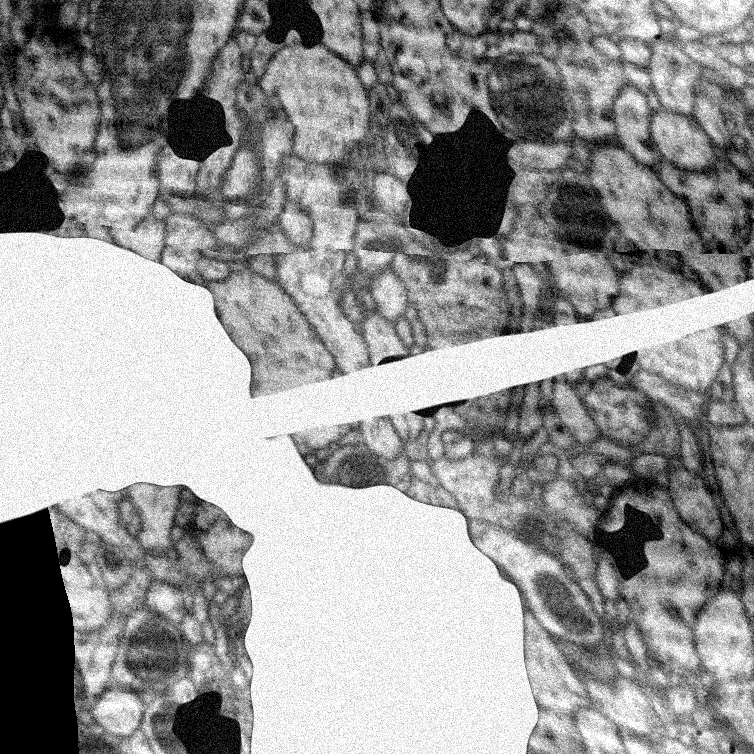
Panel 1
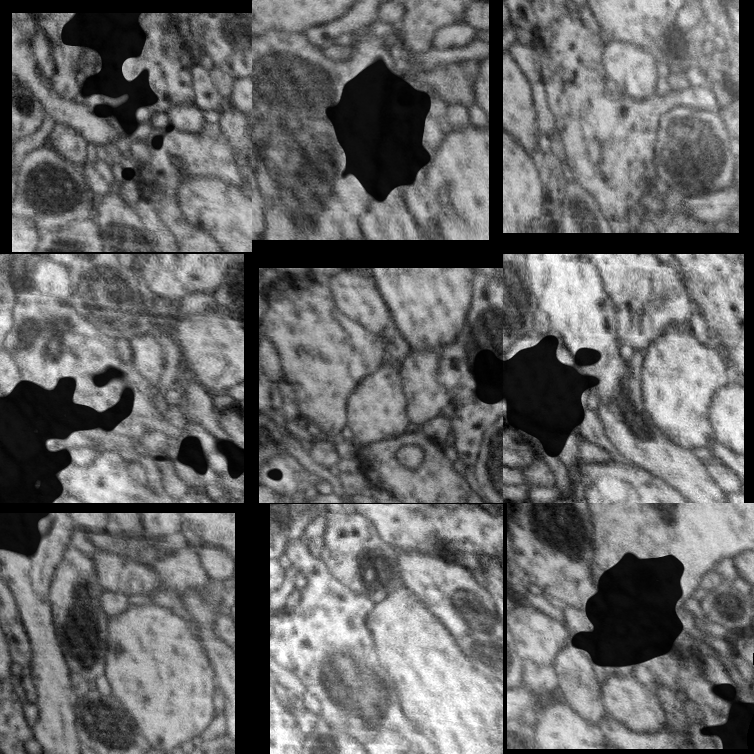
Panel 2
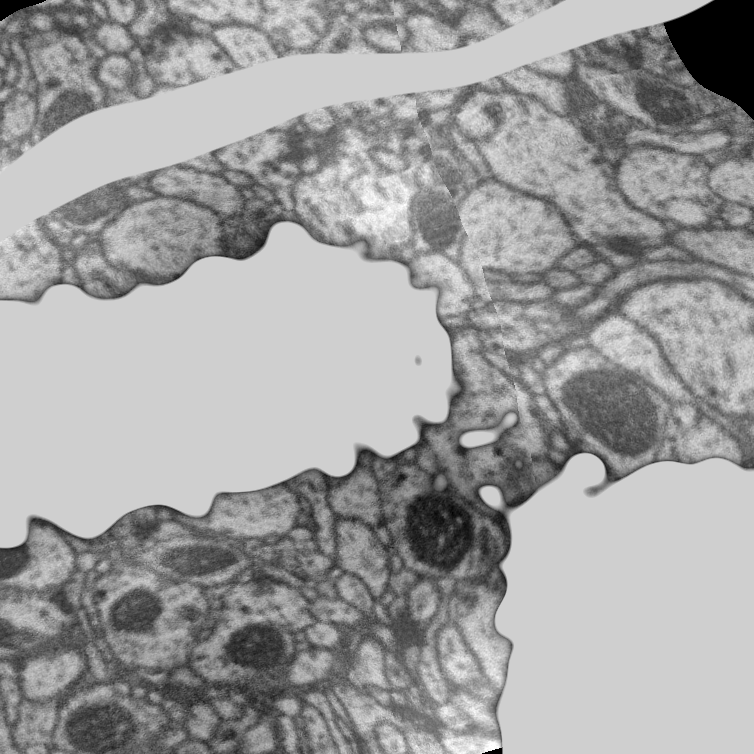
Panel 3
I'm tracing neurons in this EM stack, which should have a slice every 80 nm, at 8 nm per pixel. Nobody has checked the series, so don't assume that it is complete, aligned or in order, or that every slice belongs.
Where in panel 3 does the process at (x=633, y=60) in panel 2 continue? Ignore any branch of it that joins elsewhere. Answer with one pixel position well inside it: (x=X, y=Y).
(x=253, y=52)

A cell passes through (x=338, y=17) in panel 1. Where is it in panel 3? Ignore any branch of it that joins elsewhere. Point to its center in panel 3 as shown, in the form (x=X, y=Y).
(x=209, y=189)

